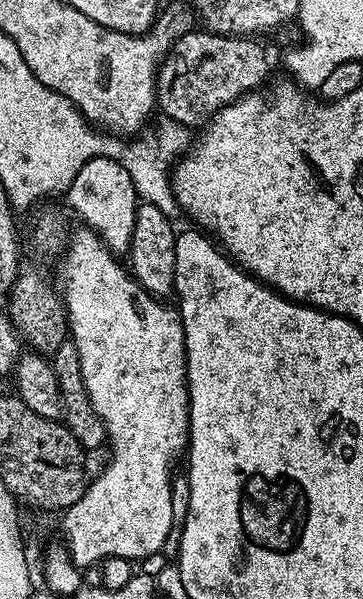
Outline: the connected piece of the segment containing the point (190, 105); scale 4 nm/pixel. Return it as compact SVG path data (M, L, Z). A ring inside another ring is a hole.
M199 31L187 32L172 46L155 78L158 111L166 119L188 126L206 125L225 105L262 89L268 83L267 67L271 64L266 50L255 41L258 39L243 34Z

